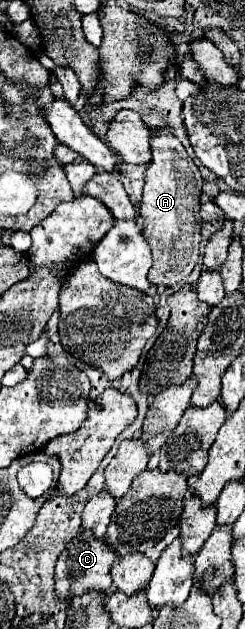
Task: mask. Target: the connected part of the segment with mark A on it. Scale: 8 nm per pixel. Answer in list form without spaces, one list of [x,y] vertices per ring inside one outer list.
[[[170,126],[156,128],[150,134],[152,160],[144,174],[140,216],[144,218],[144,238],[152,250],[152,268],[148,280],[156,286],[176,286],[198,262],[200,254],[200,190],[202,176],[194,160]]]

